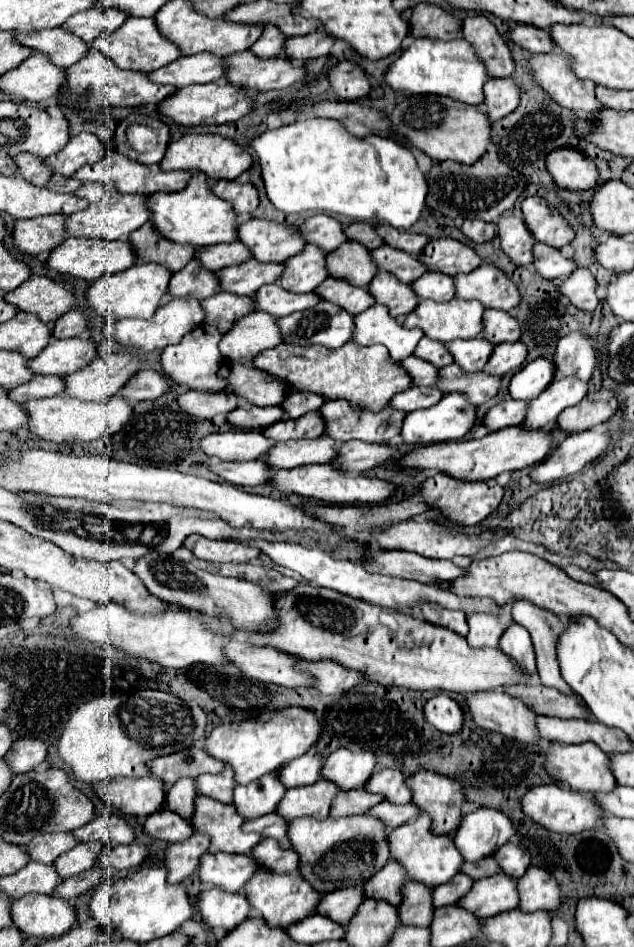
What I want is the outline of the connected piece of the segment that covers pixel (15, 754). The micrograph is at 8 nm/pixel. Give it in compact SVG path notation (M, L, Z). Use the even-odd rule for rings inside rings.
M18 739L6 757L14 773L26 773L46 761L48 745L42 739Z

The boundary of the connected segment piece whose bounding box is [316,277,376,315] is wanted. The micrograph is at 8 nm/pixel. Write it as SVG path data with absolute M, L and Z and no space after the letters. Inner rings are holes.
M328 277L320 287L316 287L316 291L320 291L326 301L340 303L340 307L352 311L352 315L358 315L376 303L374 295L370 295L366 287L352 287L346 279Z

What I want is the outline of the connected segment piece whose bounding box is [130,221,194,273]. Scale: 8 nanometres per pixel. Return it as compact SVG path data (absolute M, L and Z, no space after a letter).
M148 221L148 223L144 223L144 227L136 229L130 235L130 243L136 247L136 253L142 261L160 263L160 265L168 267L172 273L180 271L188 263L188 259L192 259L192 255L194 255L192 245L180 245L180 243L162 239L158 235L158 231L154 229L152 221Z

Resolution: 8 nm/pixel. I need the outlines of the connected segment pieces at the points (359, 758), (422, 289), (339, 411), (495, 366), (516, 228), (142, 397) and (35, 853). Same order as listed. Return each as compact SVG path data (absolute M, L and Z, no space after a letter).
M336 749L324 763L322 777L332 779L340 789L362 789L376 769L376 755L372 751Z
M428 271L412 283L412 289L416 289L416 295L420 299L450 301L454 297L454 279L438 271Z
M330 399L328 403L324 403L320 413L324 415L324 421L328 423L326 433L330 433L332 439L336 439L338 443L344 443L350 439L360 439L366 443L384 443L384 441L400 435L400 429L402 429L404 417L406 417L404 411L398 411L394 407L384 407L382 411L374 413L364 407L352 407L346 399Z
M506 341L506 343L498 343L494 347L494 353L490 357L490 363L484 367L488 373L494 375L504 375L512 369L518 369L524 365L528 355L528 349L524 347L524 343L520 341Z
M518 215L502 217L498 223L498 239L502 251L516 263L516 265L530 265L534 255L532 247L536 239L532 237L532 231Z
M144 369L140 371L140 375L134 375L120 393L130 401L146 401L158 399L166 391L170 391L170 379L164 373Z
M60 831L60 833L44 833L36 835L30 845L26 845L30 857L40 863L54 863L62 853L68 849L74 849L80 841L74 837L72 831Z

